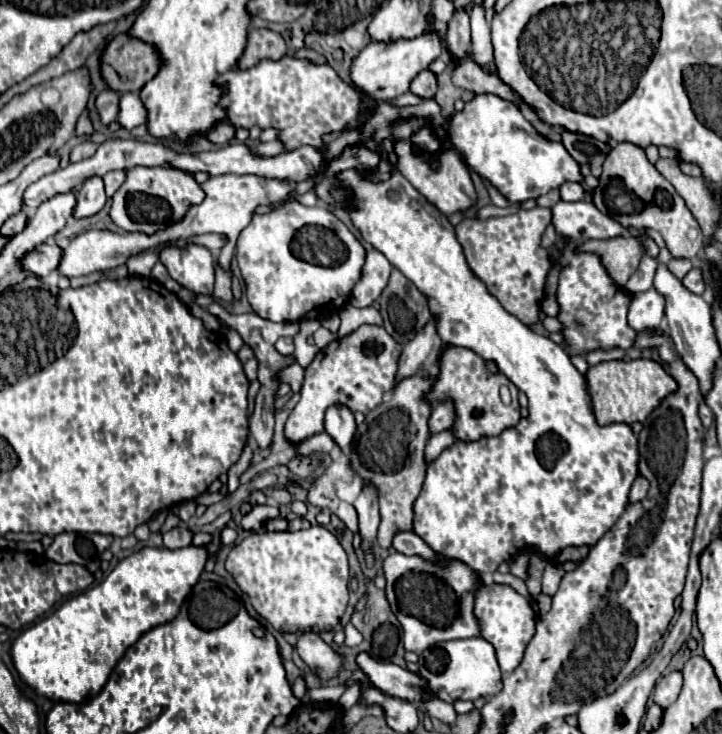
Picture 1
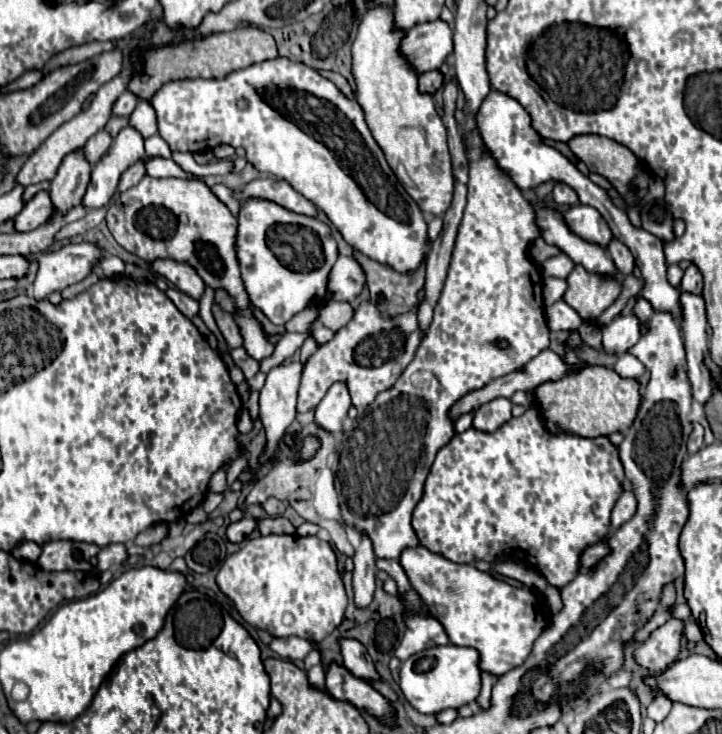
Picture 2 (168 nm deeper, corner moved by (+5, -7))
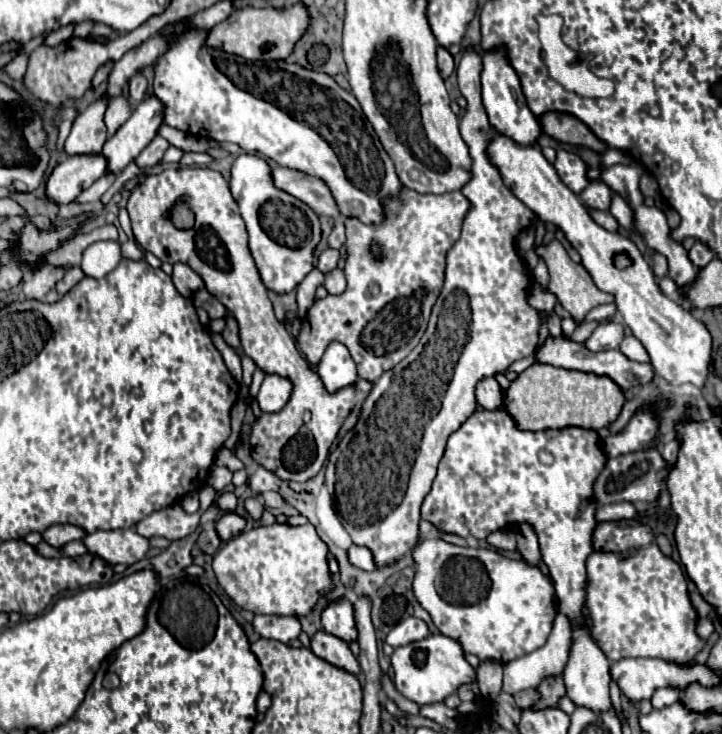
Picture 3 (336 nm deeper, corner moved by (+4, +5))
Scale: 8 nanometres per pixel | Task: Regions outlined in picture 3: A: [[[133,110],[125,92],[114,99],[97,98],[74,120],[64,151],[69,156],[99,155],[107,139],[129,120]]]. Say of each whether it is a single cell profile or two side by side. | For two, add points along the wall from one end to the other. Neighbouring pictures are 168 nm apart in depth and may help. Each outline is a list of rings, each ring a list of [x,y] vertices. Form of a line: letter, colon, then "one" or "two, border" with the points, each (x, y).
A: two, border (110, 99), (103, 113), (103, 122), (106, 126), (106, 135), (108, 137)

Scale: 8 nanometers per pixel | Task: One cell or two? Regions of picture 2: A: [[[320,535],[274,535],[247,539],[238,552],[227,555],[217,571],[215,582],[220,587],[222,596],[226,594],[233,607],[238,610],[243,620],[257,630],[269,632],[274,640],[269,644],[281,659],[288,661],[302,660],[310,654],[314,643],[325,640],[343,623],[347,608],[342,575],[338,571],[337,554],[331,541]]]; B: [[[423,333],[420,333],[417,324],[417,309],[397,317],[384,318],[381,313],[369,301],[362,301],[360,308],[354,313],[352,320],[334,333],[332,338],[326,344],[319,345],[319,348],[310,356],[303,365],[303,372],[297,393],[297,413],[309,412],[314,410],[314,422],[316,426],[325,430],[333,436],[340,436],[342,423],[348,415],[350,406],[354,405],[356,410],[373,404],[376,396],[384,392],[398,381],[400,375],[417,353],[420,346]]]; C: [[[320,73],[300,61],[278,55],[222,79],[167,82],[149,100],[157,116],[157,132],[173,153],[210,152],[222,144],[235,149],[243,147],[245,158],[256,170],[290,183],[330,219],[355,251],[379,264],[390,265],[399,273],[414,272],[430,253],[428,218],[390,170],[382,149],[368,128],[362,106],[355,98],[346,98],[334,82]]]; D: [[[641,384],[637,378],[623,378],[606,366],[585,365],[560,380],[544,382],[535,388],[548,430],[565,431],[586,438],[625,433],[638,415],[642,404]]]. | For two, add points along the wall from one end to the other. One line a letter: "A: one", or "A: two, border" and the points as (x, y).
A: two, border (274, 638), (298, 635), (313, 643)
B: two, border (353, 404), (350, 401), (348, 390), (345, 386), (340, 382), (335, 382), (315, 408)
C: one
D: one

